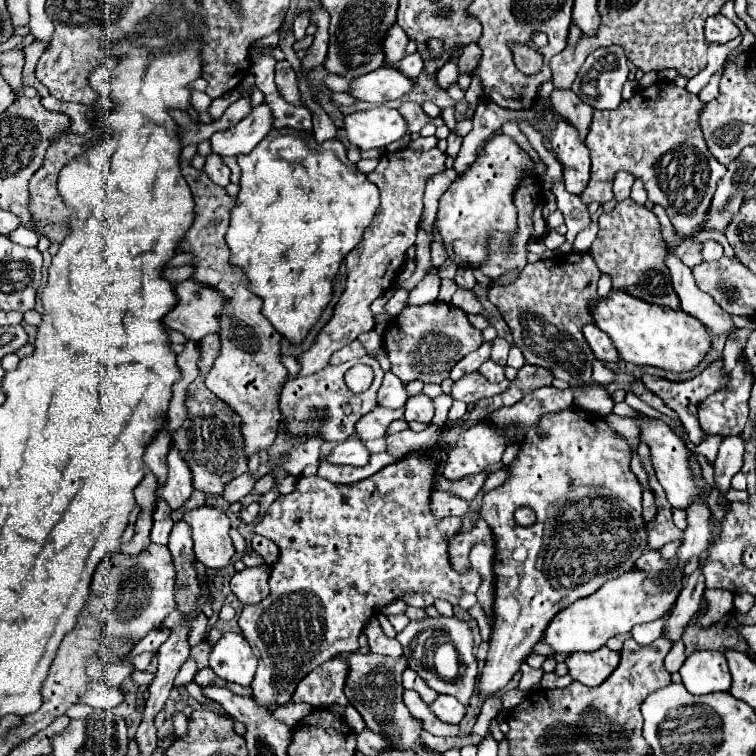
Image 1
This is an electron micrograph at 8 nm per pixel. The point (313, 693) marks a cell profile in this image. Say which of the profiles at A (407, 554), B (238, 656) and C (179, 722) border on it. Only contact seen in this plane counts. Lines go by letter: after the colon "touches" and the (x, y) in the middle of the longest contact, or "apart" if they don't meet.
A: touches (311, 671)
B: apart
C: apart

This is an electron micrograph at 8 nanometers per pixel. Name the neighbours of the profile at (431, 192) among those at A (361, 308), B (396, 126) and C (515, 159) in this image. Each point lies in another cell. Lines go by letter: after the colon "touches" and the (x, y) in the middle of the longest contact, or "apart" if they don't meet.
A: touches (423, 195)
B: apart
C: touches (440, 197)

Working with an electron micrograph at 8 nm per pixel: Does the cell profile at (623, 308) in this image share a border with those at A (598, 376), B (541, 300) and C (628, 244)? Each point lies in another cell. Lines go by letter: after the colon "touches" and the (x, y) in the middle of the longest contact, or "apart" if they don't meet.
A: touches (601, 361)
B: touches (586, 325)
C: touches (645, 301)

